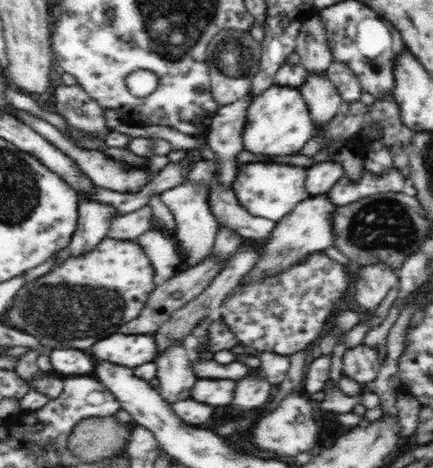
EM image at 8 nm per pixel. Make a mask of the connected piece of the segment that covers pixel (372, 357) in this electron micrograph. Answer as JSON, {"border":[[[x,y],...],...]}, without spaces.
{"border":[[[363,343],[348,348],[342,360],[342,374],[348,375],[360,385],[369,384],[373,381],[381,367],[377,350]]]}

